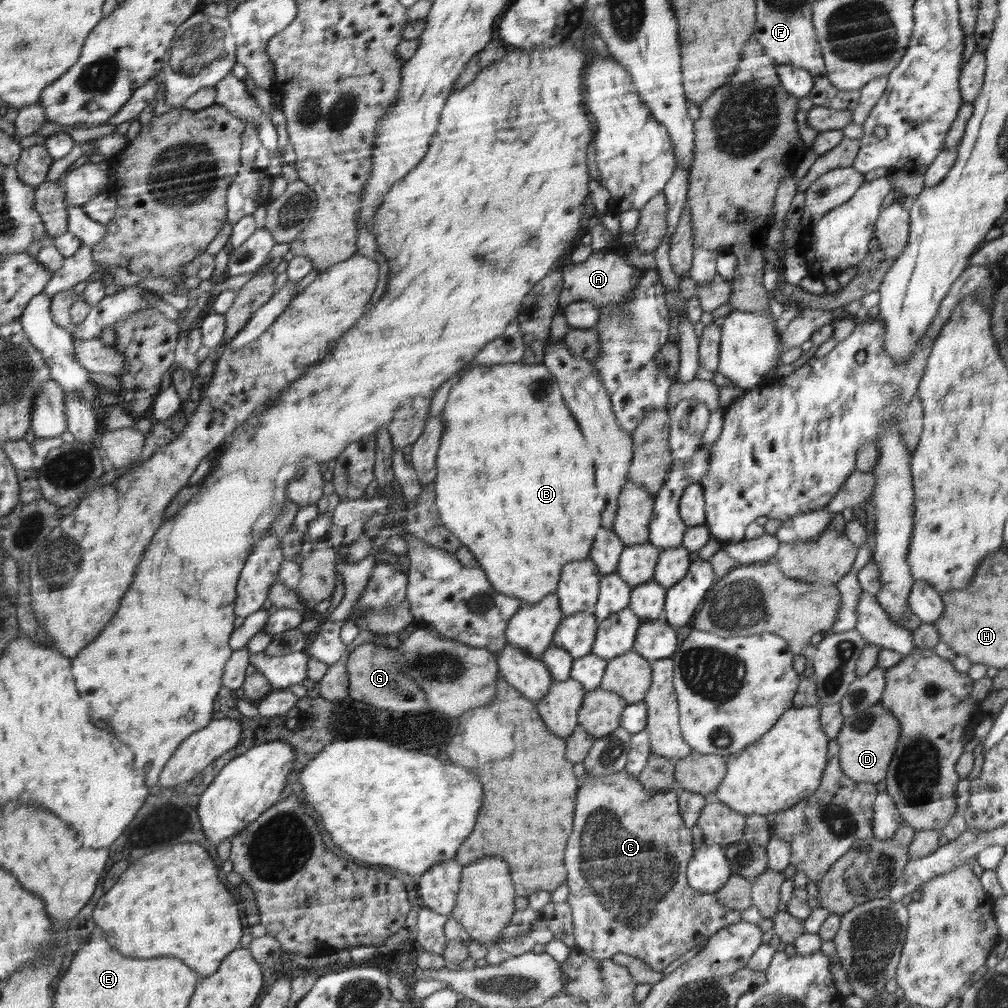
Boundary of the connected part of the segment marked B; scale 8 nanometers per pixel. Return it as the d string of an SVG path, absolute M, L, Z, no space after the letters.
M494 364L494 366L474 366L468 374L460 378L460 382L452 388L444 406L444 434L437 450L435 460L436 477L435 505L439 509L442 523L465 546L479 562L487 574L492 586L497 591L522 600L522 604L534 604L543 600L547 594L554 593L561 576L562 568L567 562L584 560L589 556L593 540L600 528L600 516L588 512L588 504L594 500L594 464L582 448L586 448L588 434L584 434L584 426L580 426L580 418L575 418L570 408L566 408L562 388L555 375L543 364Z

